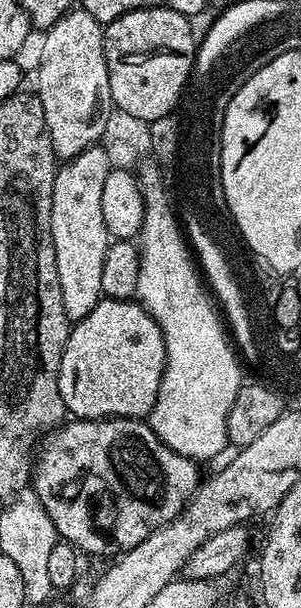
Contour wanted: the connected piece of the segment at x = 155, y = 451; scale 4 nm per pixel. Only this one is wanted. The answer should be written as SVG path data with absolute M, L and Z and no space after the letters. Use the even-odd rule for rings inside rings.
M143 419L67 421L43 445L43 452L40 455L38 452L33 467L33 490L41 505L45 505L45 513L49 513L49 519L53 521L60 540L72 543L76 551L84 556L115 557L141 545L145 537L182 515L183 508L190 503L195 488L201 482L200 464L163 443Z

